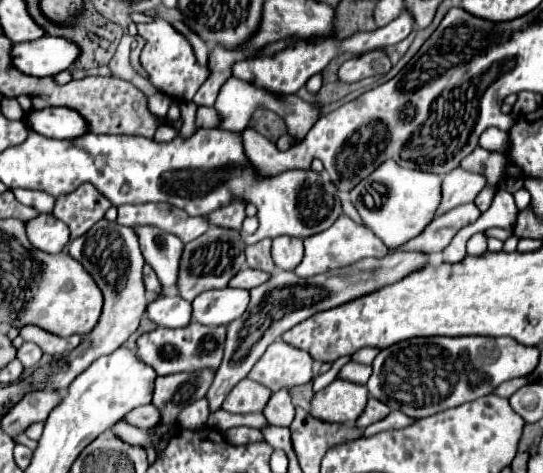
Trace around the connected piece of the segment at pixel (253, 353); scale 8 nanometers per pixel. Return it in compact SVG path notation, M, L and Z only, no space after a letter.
M398 251L398 253L390 253L382 259L378 259L372 269L362 269L356 273L340 273L340 275L320 273L320 275L314 275L308 279L298 277L292 271L278 271L262 285L250 289L250 303L248 303L246 311L238 319L230 321L226 327L228 335L226 335L224 359L218 367L212 387L206 393L210 413L220 409L220 405L226 399L226 395L230 393L230 389L250 373L252 365L262 357L266 347L270 343L274 343L282 333L286 333L294 325L302 323L304 319L308 319L320 311L334 309L348 301L370 295L386 285L392 285L392 283L408 277L410 273L422 269L424 265L428 265L428 261L430 261L430 257L426 253Z

